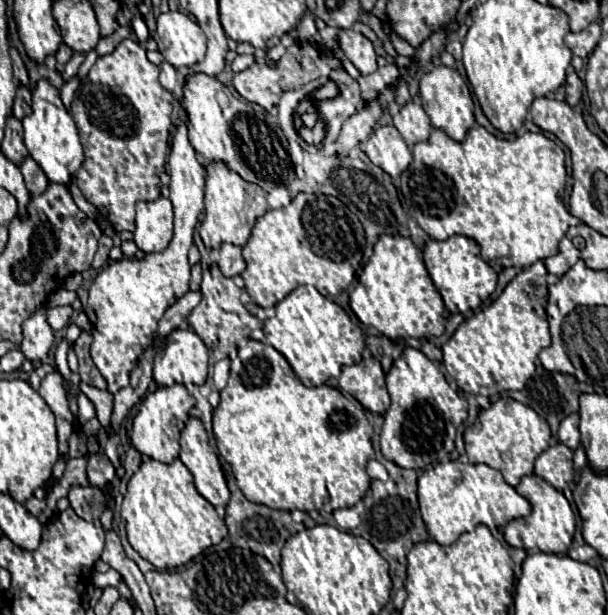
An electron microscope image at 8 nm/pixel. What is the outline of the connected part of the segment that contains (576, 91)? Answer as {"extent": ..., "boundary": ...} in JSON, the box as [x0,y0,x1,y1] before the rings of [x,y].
{"extent":[564,72,584,106],"boundary":[[[570,72],[566,76],[566,84],[564,86],[566,86],[566,102],[570,106],[576,106],[580,102],[580,98],[582,98],[582,90],[584,90],[584,84],[580,82],[578,74],[576,72]]]}

